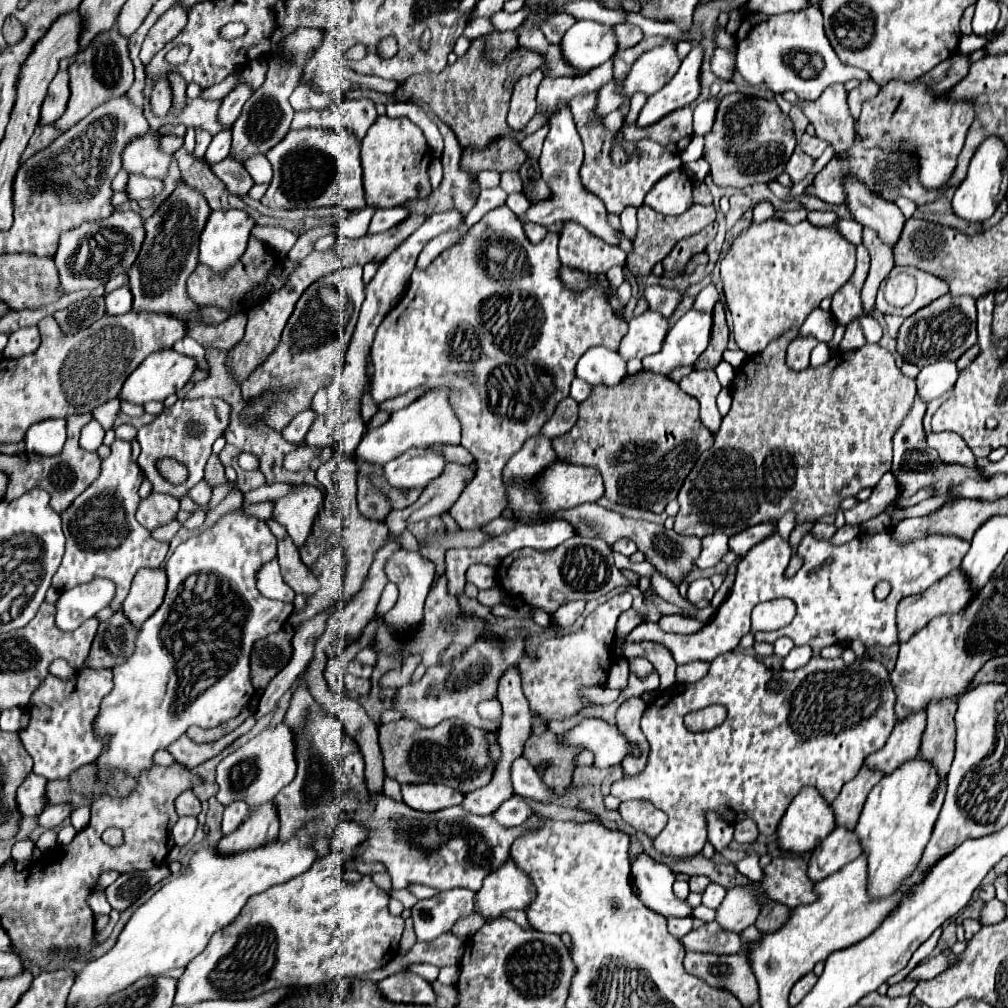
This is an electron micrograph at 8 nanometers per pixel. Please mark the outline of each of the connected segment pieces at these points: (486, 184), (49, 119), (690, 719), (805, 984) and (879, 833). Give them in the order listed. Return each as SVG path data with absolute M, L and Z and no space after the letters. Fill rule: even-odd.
M482 171L482 173L478 173L478 183L482 189L498 187L500 185L500 173L498 171Z
M58 71L56 77L52 79L50 87L48 87L48 95L42 103L42 111L40 111L40 127L54 123L66 109L70 97L70 89L68 89L68 73L66 71Z
M710 705L704 709L688 713L684 724L690 731L708 731L726 719L726 709L722 705Z
M814 973L804 975L804 977L792 987L792 991L790 991L790 1005L792 1005L792 1007L798 1005L798 1003L802 1001L802 997L814 987L814 983L816 983L816 975L814 975Z
M920 757L882 777L882 781L870 791L854 833L860 841L862 855L866 855L868 861L866 893L870 893L872 899L882 899L898 893L902 881L914 873L932 837L944 795L946 781L936 775L934 765Z

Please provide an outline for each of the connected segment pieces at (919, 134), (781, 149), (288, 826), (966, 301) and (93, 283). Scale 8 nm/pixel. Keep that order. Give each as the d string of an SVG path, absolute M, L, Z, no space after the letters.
M890 81L874 99L864 103L858 133L866 137L864 145L868 149L890 149L896 141L906 141L906 145L916 147L920 157L920 183L928 189L936 189L950 179L972 119L974 105L966 99L952 103L946 97L932 95L924 85Z
M742 93L724 95L718 103L718 115L704 139L704 159L710 163L710 175L718 187L748 187L774 181L794 153L796 137L792 121L780 111L776 101L764 101Z
M306 673L298 677L298 687L290 697L282 723L286 723L294 733L298 771L294 781L284 787L278 797L274 797L280 819L278 839L286 843L298 829L302 829L302 825L318 819L320 831L312 841L312 849L316 851L316 857L324 857L330 851L330 839L338 821L362 821L368 829L368 837L352 853L352 859L364 863L384 863L394 889L404 889L410 881L414 881L438 891L454 887L478 891L482 879L510 859L510 845L522 837L522 833L536 831L542 827L542 821L548 821L548 817L532 813L530 821L518 827L504 827L492 817L478 817L462 807L422 813L386 793L372 793L364 775L366 763L358 743L346 733L342 721L324 711L324 707L312 697Z
M942 295L938 301L926 305L918 313L904 319L898 329L896 349L906 363L924 367L928 363L936 363L942 359L956 361L964 351L968 351L976 343L976 299Z
M114 211L108 219L82 223L78 229L64 233L54 255L54 263L60 271L60 287L68 293L78 289L96 289L110 277L128 273L142 249L144 237L144 217L136 211Z

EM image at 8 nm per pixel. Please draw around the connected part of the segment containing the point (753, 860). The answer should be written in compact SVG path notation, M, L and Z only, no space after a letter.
M756 853L750 854L741 860L736 865L736 868L740 873L752 879L752 881L760 880L763 877L763 872L759 865L759 858L759 855Z

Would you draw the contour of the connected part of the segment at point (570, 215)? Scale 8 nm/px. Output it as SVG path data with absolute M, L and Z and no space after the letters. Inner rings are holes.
M560 107L560 111L550 121L550 131L544 139L544 149L540 155L542 179L550 185L550 201L532 205L526 215L520 215L520 221L524 221L524 223L532 221L532 223L540 223L544 227L550 227L556 221L576 221L576 223L584 225L590 233L602 237L606 243L618 245L614 229L606 223L606 207L602 205L602 199L594 197L594 193L590 193L582 185L582 179L578 177L582 161L584 161L584 149L582 149L582 139L578 135L578 129L574 129L574 117L572 117L570 109Z

